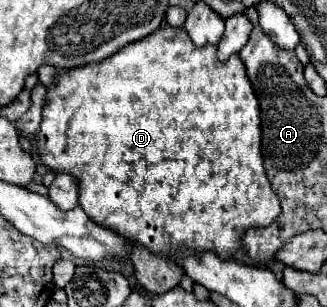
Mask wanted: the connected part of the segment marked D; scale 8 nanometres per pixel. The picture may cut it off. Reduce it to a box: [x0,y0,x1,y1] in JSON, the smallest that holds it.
[36,27,280,259]

